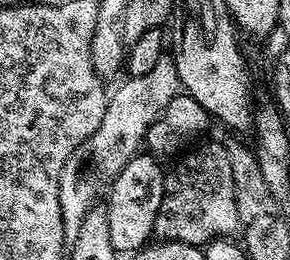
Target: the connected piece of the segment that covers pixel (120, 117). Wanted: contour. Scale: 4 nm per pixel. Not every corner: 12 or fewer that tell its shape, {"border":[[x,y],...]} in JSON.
{"border":[[170,57],[127,76],[105,120],[65,160],[63,241],[96,201],[87,162],[140,153],[147,130],[181,92]]}

